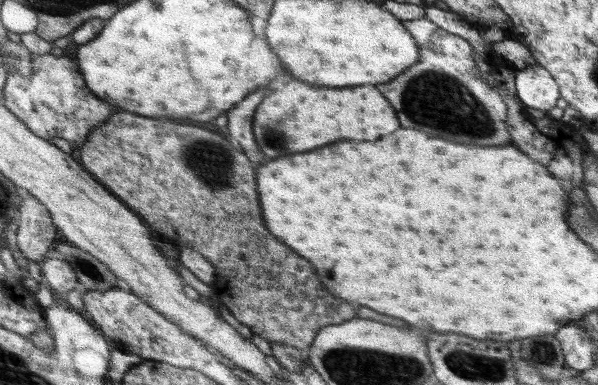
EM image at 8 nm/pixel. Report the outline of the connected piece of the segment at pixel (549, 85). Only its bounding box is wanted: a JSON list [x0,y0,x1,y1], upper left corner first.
[517,63,561,115]

